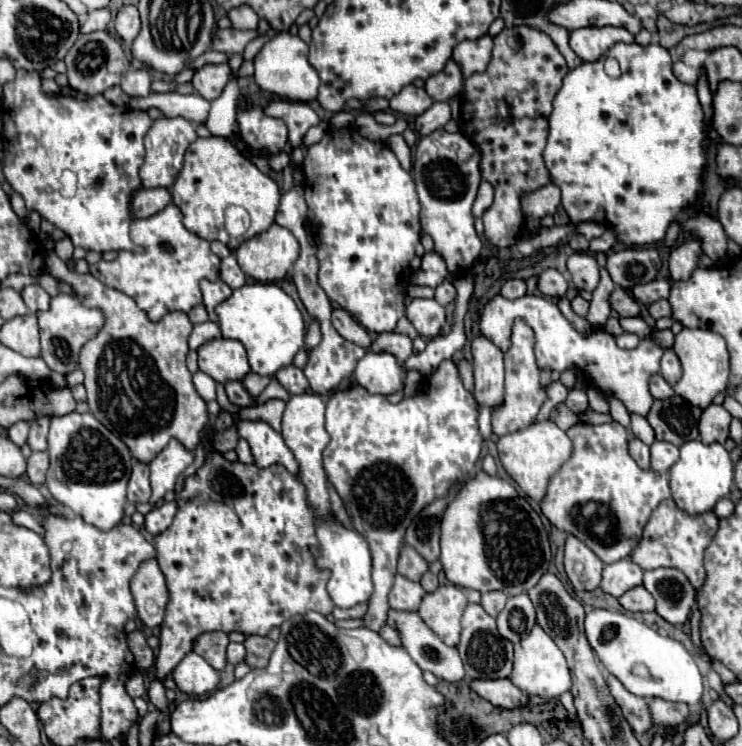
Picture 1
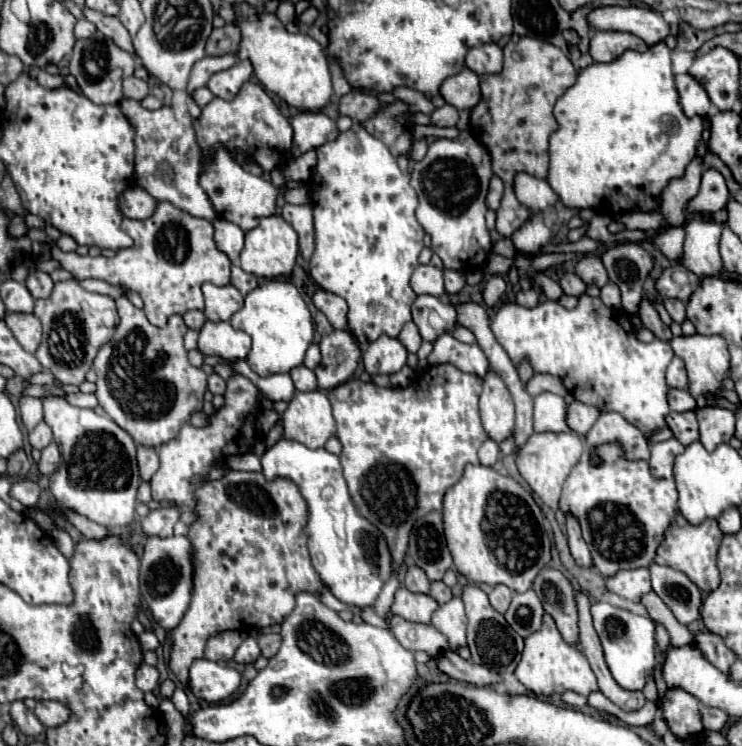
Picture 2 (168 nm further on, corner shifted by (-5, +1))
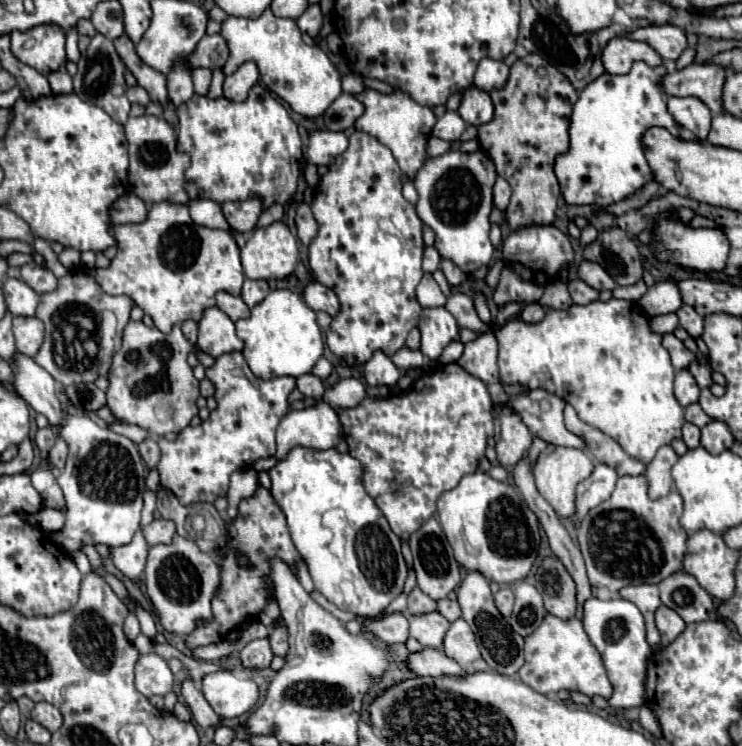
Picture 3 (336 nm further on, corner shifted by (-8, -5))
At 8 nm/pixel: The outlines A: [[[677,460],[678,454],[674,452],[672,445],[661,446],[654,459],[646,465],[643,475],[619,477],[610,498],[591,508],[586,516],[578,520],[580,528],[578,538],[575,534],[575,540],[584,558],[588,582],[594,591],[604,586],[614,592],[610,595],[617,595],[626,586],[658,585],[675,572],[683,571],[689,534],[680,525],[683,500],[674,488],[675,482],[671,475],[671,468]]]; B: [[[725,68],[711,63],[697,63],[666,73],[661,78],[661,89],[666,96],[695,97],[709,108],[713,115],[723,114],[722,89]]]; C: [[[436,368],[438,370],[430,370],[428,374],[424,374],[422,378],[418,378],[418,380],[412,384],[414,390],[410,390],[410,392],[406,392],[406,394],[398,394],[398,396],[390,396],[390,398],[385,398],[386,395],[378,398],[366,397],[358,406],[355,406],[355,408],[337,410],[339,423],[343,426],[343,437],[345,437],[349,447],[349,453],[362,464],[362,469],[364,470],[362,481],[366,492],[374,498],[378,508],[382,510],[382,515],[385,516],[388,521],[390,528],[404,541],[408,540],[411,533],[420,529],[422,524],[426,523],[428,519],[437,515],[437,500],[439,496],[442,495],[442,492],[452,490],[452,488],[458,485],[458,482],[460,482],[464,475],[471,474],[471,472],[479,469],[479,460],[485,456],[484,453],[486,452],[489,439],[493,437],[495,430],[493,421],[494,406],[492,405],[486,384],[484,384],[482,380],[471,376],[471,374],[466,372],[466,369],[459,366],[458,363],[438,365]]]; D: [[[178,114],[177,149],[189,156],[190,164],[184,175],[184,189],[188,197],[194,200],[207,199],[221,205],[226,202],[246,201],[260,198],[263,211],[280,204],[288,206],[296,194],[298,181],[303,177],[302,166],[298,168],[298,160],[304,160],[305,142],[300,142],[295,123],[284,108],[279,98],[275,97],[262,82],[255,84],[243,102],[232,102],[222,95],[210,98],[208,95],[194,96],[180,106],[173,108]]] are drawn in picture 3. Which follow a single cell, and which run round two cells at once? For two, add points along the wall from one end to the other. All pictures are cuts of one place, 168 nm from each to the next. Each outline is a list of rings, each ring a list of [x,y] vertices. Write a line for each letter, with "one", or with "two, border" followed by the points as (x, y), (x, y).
A: two, border (643, 474), (646, 480), (646, 490), (651, 499), (665, 496), (674, 488)
B: one
C: one
D: one

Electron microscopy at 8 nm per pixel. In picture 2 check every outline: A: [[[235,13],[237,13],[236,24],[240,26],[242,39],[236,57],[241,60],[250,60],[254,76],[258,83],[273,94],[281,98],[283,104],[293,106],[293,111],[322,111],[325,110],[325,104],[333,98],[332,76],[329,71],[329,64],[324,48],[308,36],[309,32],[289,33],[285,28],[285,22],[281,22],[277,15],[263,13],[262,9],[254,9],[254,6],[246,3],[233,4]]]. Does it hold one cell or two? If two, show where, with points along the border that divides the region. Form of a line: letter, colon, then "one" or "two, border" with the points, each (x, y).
A: one

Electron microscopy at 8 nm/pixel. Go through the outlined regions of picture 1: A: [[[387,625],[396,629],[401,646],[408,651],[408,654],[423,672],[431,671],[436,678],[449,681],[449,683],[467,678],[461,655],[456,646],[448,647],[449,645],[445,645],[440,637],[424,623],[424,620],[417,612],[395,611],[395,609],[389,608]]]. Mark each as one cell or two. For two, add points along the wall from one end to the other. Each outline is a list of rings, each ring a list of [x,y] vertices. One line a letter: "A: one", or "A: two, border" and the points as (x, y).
A: one

